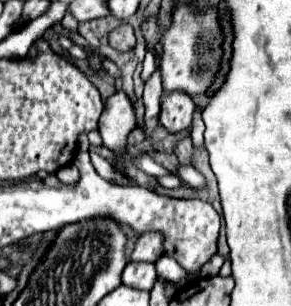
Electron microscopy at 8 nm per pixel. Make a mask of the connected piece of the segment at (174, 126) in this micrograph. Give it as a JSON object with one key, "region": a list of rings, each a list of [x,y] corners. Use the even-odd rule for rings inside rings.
{"region":[[[173,91],[173,93],[163,95],[159,121],[169,133],[187,131],[191,127],[193,113],[195,113],[195,103],[189,99],[189,95],[185,95],[181,91]]]}

